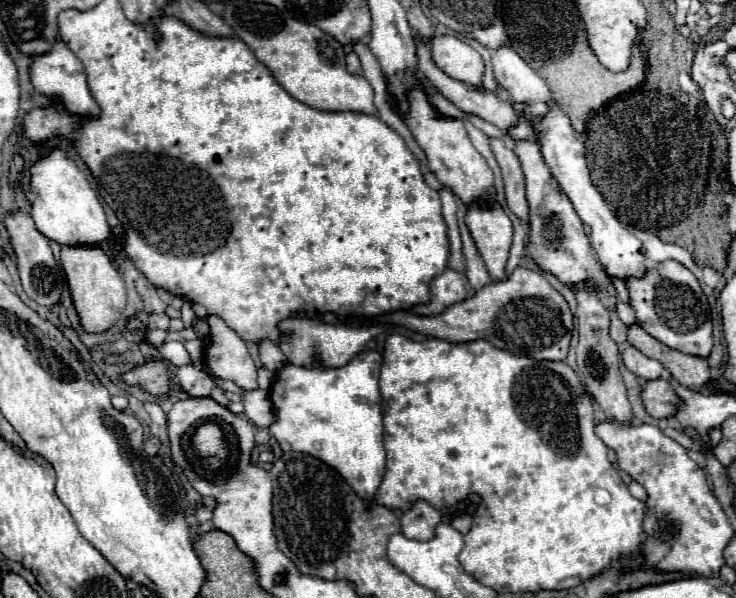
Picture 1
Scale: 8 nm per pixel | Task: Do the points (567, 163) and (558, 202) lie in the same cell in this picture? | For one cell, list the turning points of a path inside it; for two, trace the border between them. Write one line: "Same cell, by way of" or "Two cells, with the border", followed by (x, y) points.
Two cells, with the border (541, 155), (548, 166), (549, 172), (551, 172), (551, 176), (555, 178), (560, 189), (567, 195), (567, 198), (571, 200), (575, 212), (581, 219)

